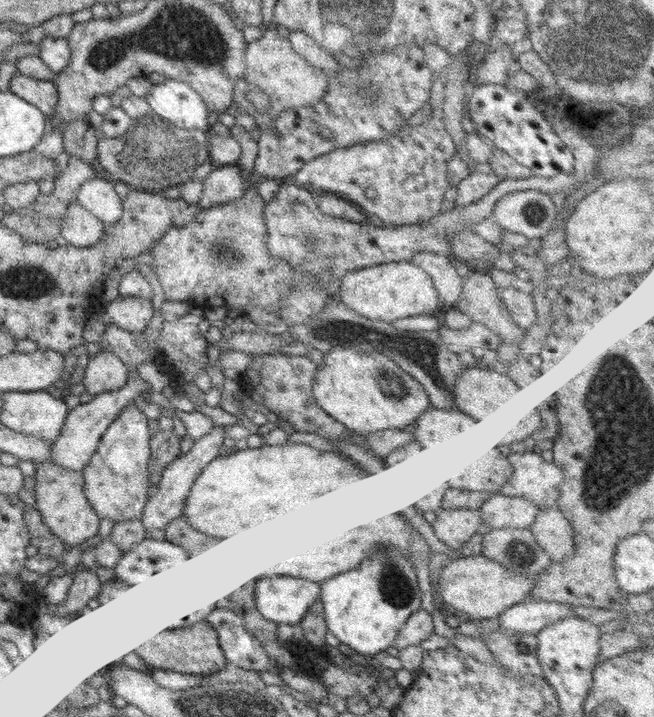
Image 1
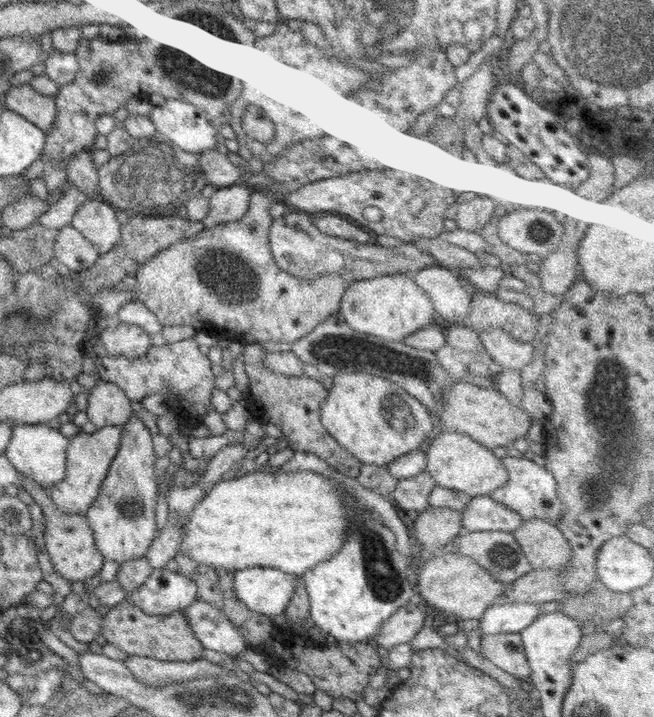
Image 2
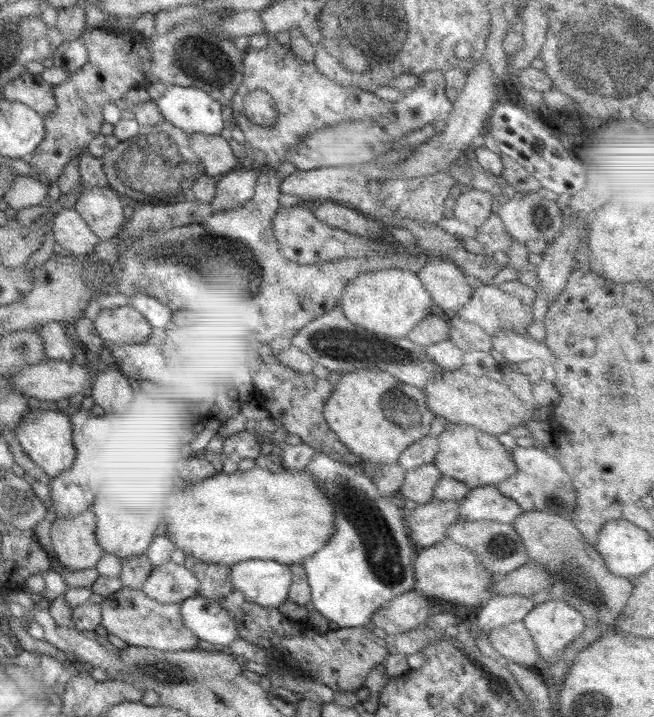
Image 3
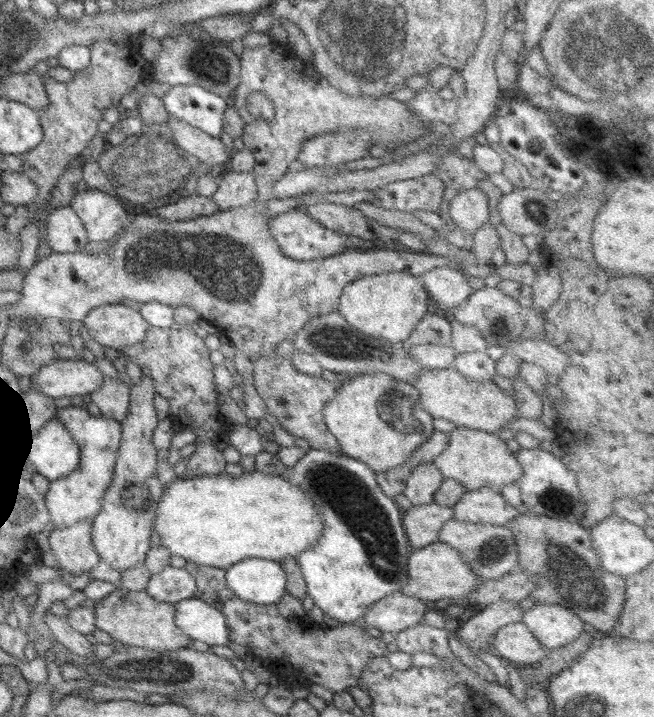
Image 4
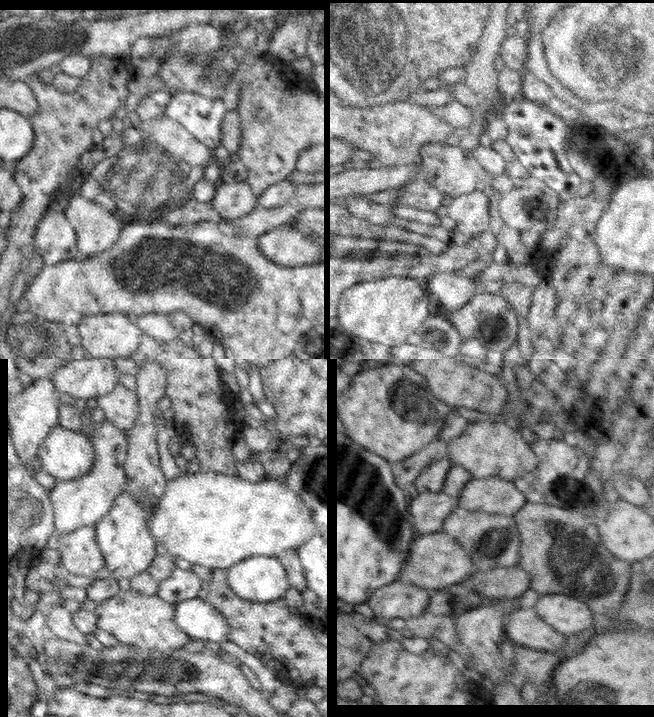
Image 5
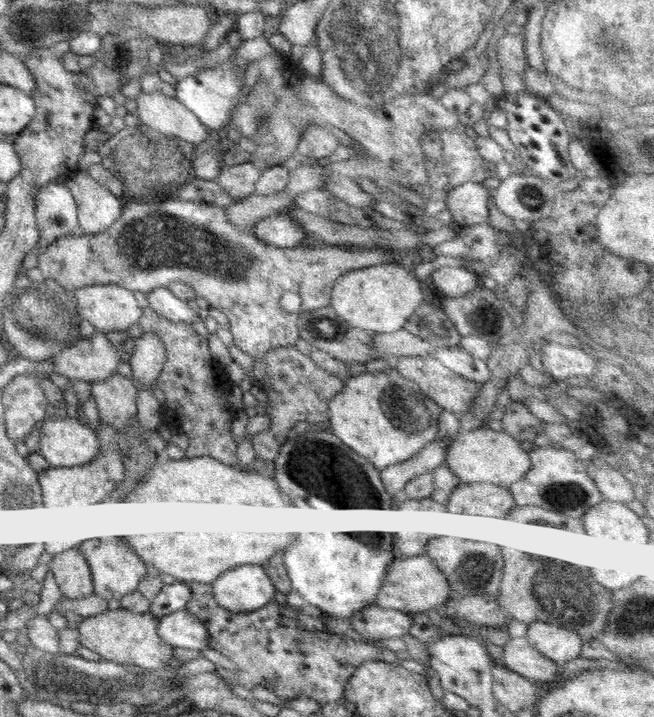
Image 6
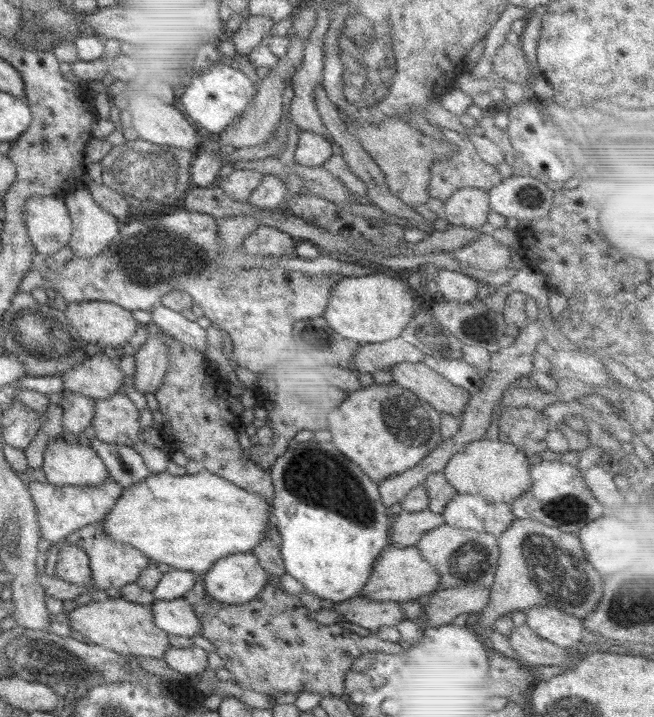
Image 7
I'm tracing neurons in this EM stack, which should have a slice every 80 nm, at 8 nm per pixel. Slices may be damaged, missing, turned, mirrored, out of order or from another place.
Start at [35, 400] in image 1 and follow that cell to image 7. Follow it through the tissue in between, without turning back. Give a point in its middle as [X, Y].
[77, 465]

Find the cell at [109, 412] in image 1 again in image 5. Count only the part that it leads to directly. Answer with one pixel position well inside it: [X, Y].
[80, 502]

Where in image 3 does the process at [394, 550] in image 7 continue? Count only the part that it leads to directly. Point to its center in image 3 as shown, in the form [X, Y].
[448, 571]

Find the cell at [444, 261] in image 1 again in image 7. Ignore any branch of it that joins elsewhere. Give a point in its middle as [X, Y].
[461, 288]

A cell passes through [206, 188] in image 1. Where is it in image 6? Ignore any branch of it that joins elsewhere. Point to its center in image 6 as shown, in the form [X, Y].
[239, 180]

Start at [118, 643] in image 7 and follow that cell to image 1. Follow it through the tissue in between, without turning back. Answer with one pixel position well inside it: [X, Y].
[195, 650]

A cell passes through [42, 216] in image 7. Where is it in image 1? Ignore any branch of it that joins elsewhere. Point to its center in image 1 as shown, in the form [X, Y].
[81, 229]

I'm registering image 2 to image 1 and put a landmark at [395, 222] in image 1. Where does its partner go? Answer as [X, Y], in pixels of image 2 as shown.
[397, 239]

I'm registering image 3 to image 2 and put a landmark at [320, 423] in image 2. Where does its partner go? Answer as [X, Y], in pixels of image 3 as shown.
[323, 416]

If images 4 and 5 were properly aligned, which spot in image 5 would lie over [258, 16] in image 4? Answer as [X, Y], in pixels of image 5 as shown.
[254, 26]

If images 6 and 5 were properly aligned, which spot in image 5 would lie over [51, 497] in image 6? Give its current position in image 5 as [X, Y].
[57, 511]

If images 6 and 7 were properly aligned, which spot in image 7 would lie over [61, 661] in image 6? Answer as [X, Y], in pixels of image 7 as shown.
[62, 645]

